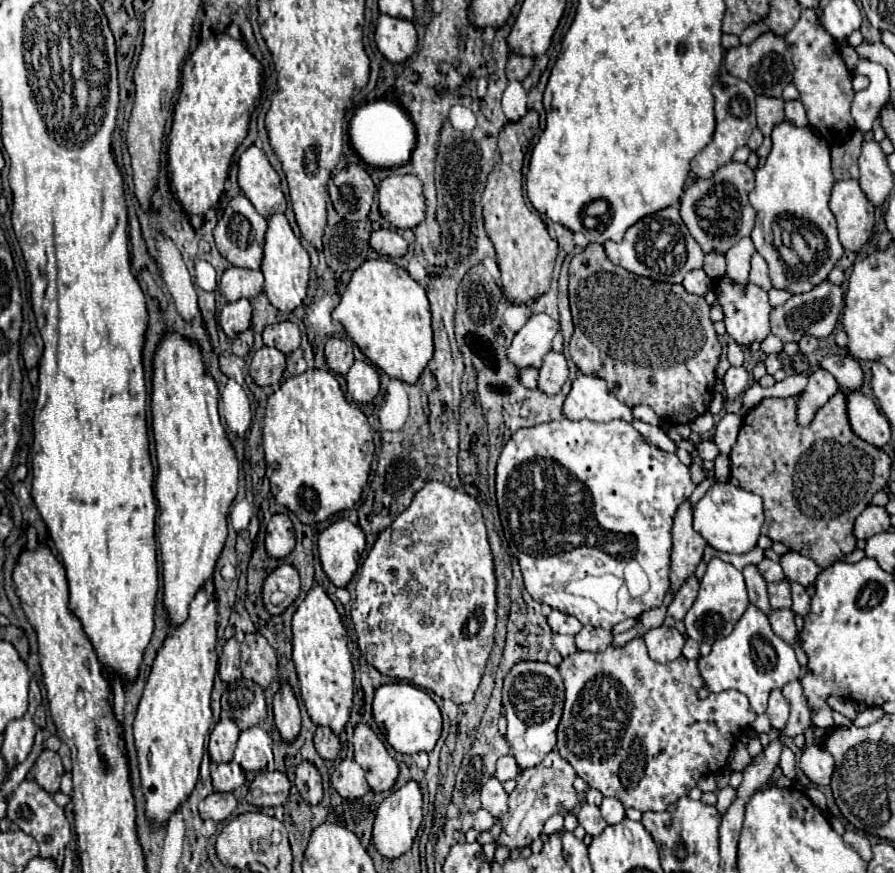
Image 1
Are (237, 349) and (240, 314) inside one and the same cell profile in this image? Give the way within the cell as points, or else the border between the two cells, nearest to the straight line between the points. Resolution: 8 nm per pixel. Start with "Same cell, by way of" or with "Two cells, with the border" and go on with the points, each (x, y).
Two cells, with the border (232, 340), (238, 337), (240, 333), (243, 333), (244, 331), (247, 331), (249, 328), (251, 328)

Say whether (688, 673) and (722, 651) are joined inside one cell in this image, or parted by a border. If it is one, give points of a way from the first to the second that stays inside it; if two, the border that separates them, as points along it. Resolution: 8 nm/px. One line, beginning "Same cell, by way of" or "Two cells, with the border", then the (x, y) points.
Two cells, with the border (697, 660), (697, 666), (699, 667), (701, 678), (704, 679), (704, 681), (706, 682), (706, 688)

